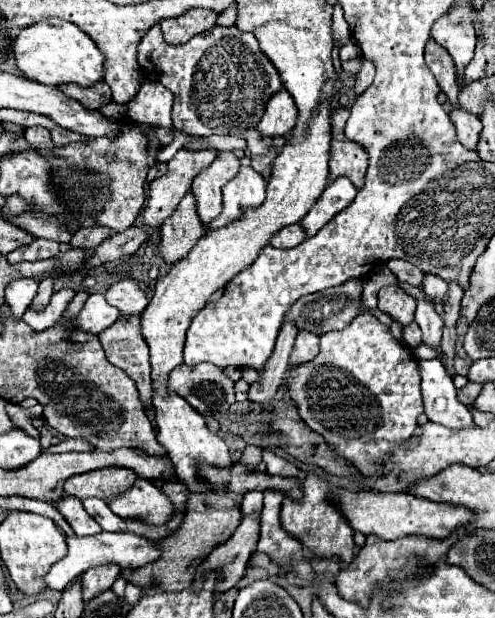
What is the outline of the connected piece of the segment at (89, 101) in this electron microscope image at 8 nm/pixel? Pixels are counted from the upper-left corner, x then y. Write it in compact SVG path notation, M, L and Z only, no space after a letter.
M102 82L102 86L94 86L92 90L84 90L80 86L60 86L60 90L90 110L100 110L104 104L112 102L112 92L106 82Z

